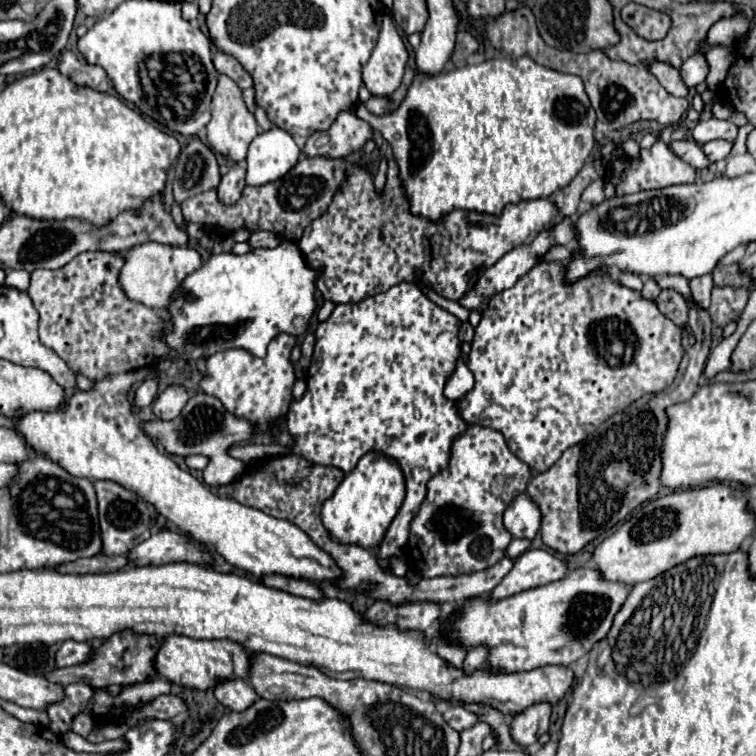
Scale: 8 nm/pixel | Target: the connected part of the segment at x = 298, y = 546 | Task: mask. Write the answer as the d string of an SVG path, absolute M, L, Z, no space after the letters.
M136 369L96 381L90 391L76 391L66 405L54 413L28 413L12 427L38 453L62 465L68 473L86 479L110 479L152 503L156 511L194 543L218 551L228 563L256 577L280 573L328 581L336 575L332 559L308 543L308 535L294 523L266 515L260 509L214 495L204 483L182 471L168 453L160 451L142 431L128 401L130 385L144 381L150 369Z

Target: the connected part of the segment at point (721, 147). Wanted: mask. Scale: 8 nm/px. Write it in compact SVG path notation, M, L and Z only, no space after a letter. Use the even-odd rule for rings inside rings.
M714 139L702 145L702 151L708 157L708 161L724 159L730 153L730 149L732 149L732 141L724 141L724 139Z

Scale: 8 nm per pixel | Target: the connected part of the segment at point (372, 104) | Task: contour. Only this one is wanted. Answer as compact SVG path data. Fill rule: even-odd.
M372 95L372 97L366 101L366 109L368 109L372 115L384 115L384 113L390 113L392 101L390 101L388 97L376 97L376 95Z

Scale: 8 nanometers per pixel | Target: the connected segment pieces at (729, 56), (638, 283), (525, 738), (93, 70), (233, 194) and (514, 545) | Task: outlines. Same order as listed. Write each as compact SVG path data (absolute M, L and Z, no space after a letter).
M710 47L704 51L704 57L706 57L706 63L708 63L708 77L706 77L706 85L708 89L716 89L722 81L724 81L724 75L728 73L728 67L732 65L734 61L734 53L730 47Z
M624 271L620 277L618 277L618 283L630 287L630 289L636 289L640 291L642 289L642 279L636 275L636 273L630 273L630 271Z
M542 701L526 707L524 711L516 713L512 719L512 737L520 745L528 747L538 741L540 735L548 731L550 725L550 715L552 715L552 705Z
M62 51L58 57L58 71L72 79L80 87L92 87L96 91L106 91L110 87L108 75L102 67L88 65L80 61L72 51Z
M234 165L230 167L230 171L222 177L220 185L218 185L218 199L224 203L224 205L232 205L240 199L242 195L242 189L244 189L244 177L246 177L246 169L240 167L240 165Z
M512 539L512 543L510 543L506 555L512 557L512 559L518 557L518 555L522 555L522 553L530 547L530 543L532 543L532 539Z

